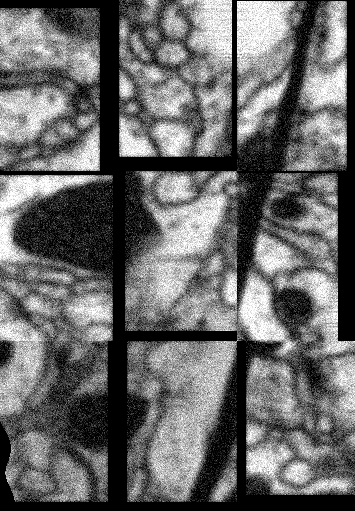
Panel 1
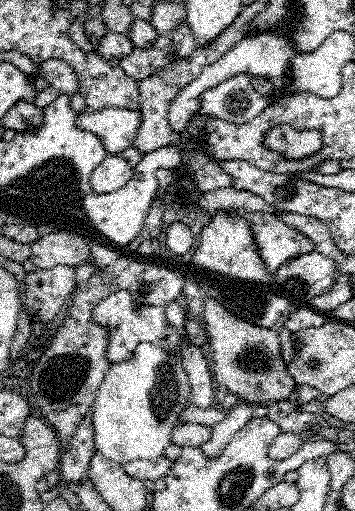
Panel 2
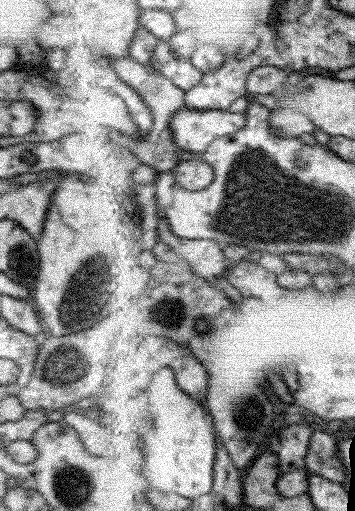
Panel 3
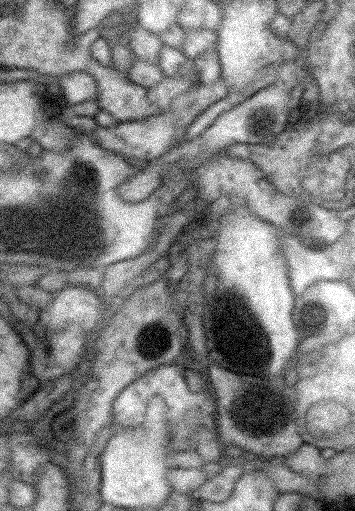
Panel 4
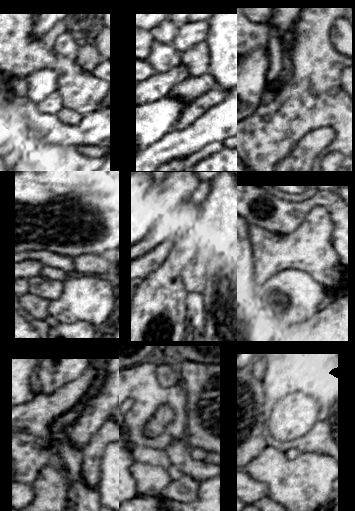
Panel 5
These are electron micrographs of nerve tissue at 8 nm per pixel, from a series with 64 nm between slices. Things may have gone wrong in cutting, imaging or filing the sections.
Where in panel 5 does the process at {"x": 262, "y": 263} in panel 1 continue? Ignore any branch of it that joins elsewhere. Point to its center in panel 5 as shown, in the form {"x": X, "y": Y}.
{"x": 309, "y": 249}

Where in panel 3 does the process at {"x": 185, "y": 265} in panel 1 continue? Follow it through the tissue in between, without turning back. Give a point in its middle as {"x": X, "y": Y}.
{"x": 204, "y": 256}

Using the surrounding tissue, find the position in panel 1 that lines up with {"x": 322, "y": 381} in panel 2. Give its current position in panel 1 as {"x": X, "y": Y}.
{"x": 340, "y": 414}

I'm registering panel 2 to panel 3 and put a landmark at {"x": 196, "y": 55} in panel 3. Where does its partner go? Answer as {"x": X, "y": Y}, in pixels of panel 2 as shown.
{"x": 131, "y": 48}

